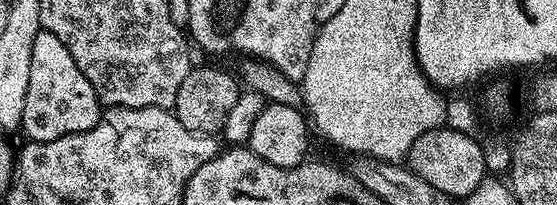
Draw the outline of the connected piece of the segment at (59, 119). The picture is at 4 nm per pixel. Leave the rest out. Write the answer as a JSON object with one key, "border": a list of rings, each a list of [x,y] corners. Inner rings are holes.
{"border":[[[41,32],[35,36],[30,62],[25,109],[22,111],[22,132],[28,141],[53,141],[71,133],[90,131],[100,121],[102,106],[94,87],[74,63],[74,55],[66,51],[66,43],[58,35]]]}

